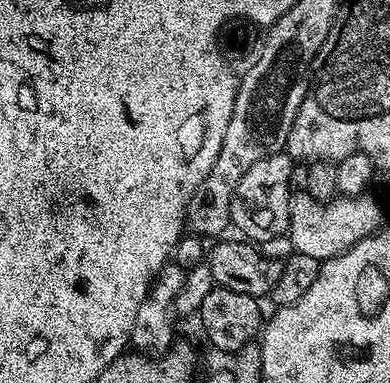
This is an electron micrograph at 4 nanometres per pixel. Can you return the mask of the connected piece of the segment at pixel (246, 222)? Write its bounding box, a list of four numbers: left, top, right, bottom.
[230,153,295,244]

